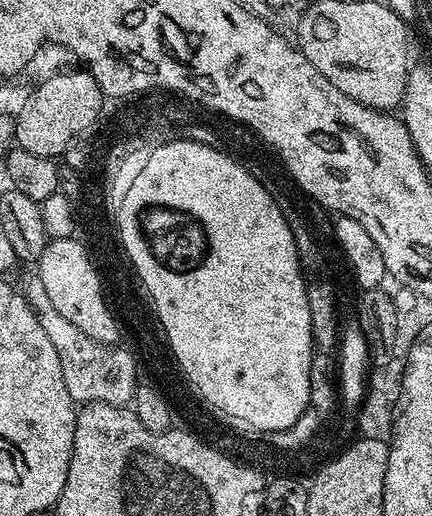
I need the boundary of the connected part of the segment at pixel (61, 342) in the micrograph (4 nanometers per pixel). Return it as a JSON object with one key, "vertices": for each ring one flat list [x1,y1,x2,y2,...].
{"vertices":[[29,272,22,282,19,282,19,289,24,294,27,304,35,312,39,324,43,324,43,332,47,332,47,337,51,339,51,345,55,347,55,352,59,352,59,364,63,368,63,384,67,384,67,392,73,398,74,403,88,404,90,402,102,402,112,406,125,406,130,403,130,391,133,390,133,365,127,357,127,349,119,348,113,344,96,342,87,336,87,332,82,332,80,328,75,328,71,320,67,320,51,304,51,299,47,297,47,291,43,288,43,280,36,272]]}

